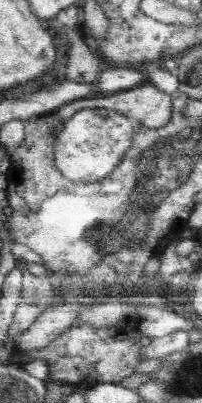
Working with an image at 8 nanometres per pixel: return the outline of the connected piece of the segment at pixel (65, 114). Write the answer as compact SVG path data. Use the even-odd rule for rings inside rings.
M151 82L135 86L135 88L115 90L113 94L109 96L97 96L95 98L83 98L81 100L75 100L73 102L67 102L63 104L58 110L55 111L56 116L59 117L59 121L63 121L63 124L67 123L79 110L83 108L106 108L112 111L117 111L129 119L134 119L136 123L140 123L143 127L147 128L161 128L170 124L171 112L173 112L173 101L171 95L165 93Z

